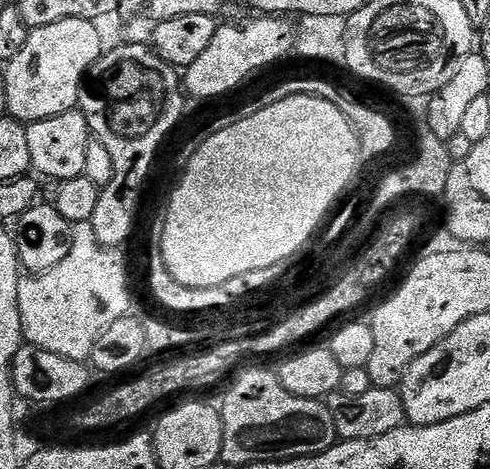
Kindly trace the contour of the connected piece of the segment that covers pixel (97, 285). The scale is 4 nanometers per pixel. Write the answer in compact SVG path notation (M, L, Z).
M88 222L77 225L74 246L64 262L47 272L23 275L18 281L18 305L25 343L60 354L60 358L89 361L100 334L104 334L112 322L132 312L130 276L126 273L126 260L122 254L117 248L103 246Z

